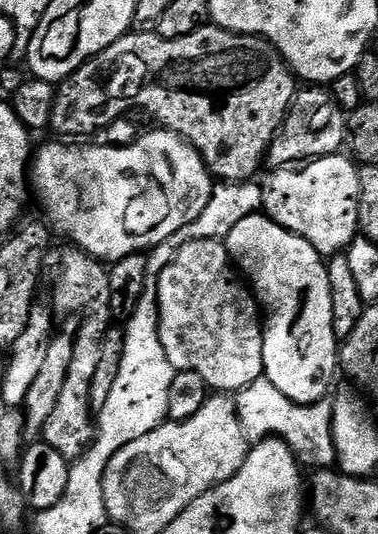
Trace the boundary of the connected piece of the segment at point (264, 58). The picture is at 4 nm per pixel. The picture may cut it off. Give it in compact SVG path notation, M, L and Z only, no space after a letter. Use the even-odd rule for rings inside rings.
M204 26L185 38L165 40L159 36L158 31L137 32L132 30L117 42L110 44L104 52L99 52L92 60L86 60L72 76L67 76L59 81L53 98L50 131L56 132L59 135L56 137L59 138L91 138L100 129L110 126L115 119L126 117L130 113L130 108L151 108L152 114L163 123L162 127L166 131L174 132L176 136L186 140L188 144L192 144L202 154L203 161L207 163L207 169L211 171L212 177L223 182L247 182L254 177L251 175L259 167L264 167L267 149L271 147L275 133L283 125L288 112L291 111L291 105L295 102L297 95L295 84L297 85L297 77L291 67L283 61L280 52L262 36L240 36L239 33L227 32L224 28Z

